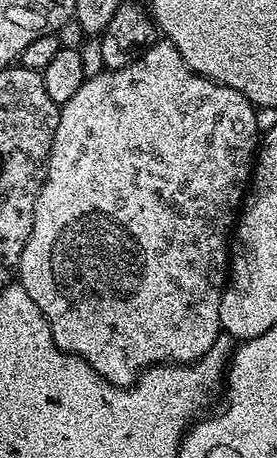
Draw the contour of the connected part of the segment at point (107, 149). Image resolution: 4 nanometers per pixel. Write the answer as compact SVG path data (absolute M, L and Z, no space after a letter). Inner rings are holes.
M169 41L151 43L141 55L124 65L124 69L104 69L99 75L87 77L80 89L76 89L74 96L67 103L61 104L50 155L40 179L32 233L24 245L24 253L16 272L28 297L40 305L40 313L50 326L52 341L56 341L61 351L80 357L92 365L100 377L117 387L130 387L137 383L149 367L194 363L204 358L208 349L220 338L220 301L228 283L228 244L232 239L236 212L247 194L252 178L259 143L260 132L256 125L254 104L248 102L236 89L197 75Z

